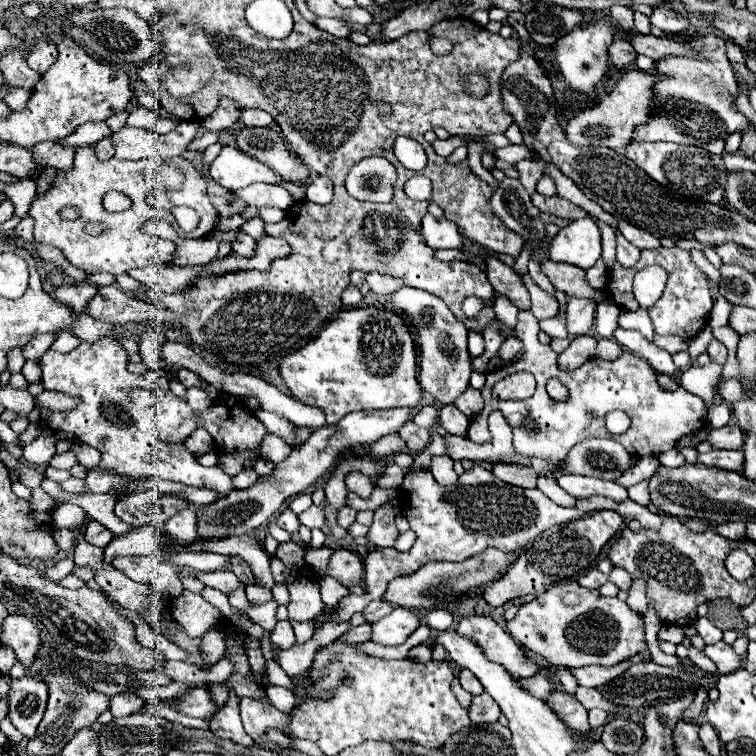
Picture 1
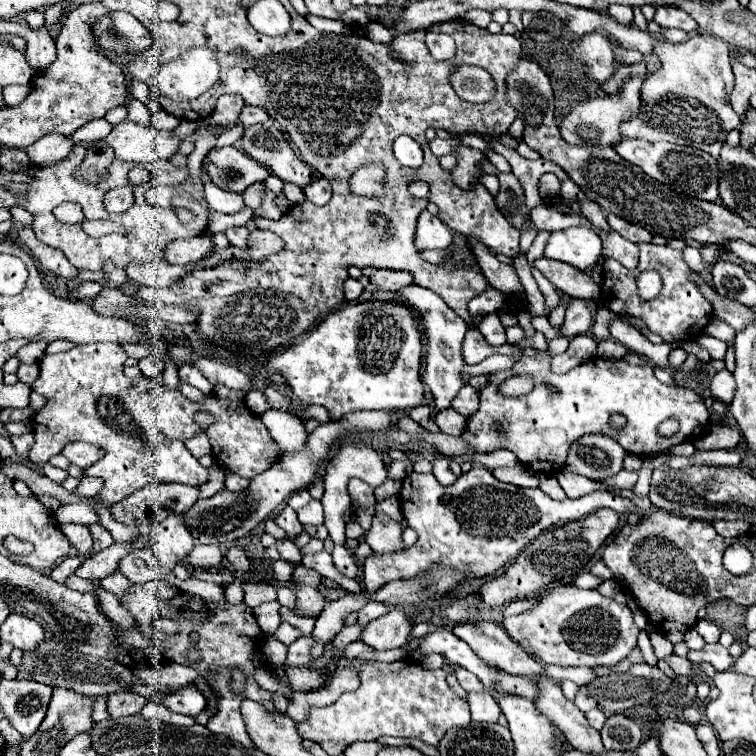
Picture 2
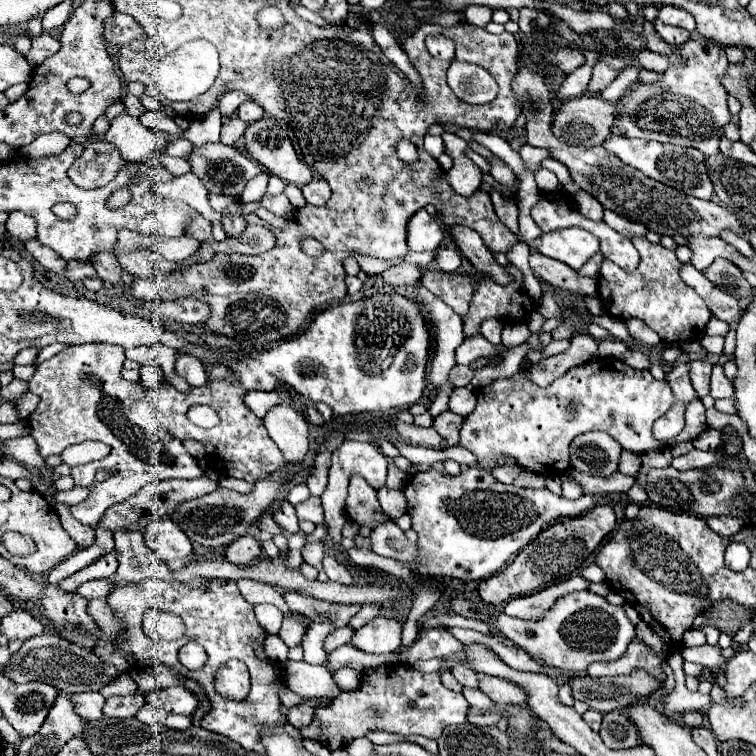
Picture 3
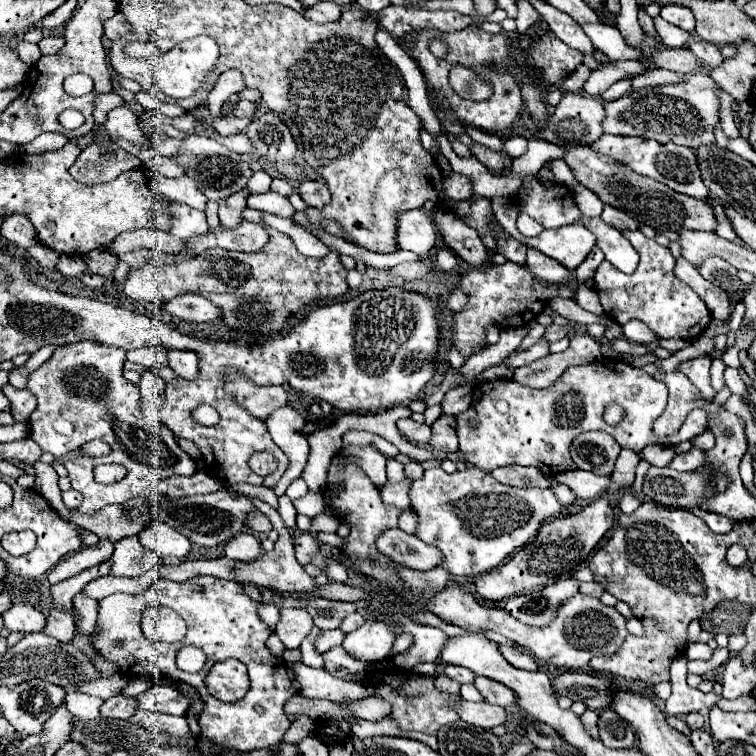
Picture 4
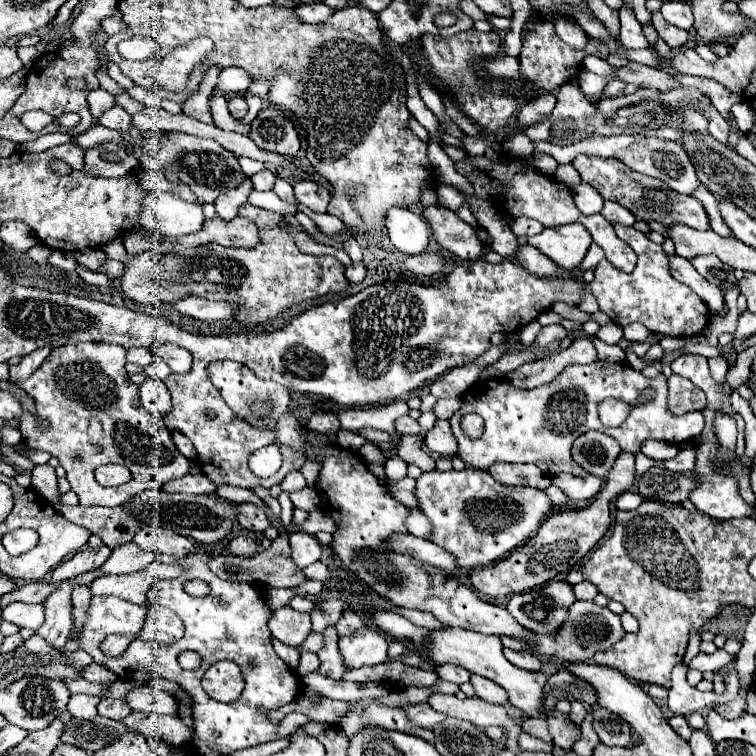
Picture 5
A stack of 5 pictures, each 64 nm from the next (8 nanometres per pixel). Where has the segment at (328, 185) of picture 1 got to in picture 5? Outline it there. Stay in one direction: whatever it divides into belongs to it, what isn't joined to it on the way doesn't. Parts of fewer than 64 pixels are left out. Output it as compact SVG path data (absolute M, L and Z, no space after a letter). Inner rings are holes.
M300 180L294 184L294 196L300 204L304 204L306 208L310 208L312 212L320 212L324 214L330 202L330 192L310 180Z

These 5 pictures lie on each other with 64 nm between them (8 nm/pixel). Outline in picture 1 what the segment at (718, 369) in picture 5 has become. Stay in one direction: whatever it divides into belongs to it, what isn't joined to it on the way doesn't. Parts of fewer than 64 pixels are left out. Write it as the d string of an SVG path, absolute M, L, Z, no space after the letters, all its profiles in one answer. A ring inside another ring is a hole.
M720 378L718 386L716 386L716 392L718 392L718 396L720 396L726 404L734 404L736 400L740 400L742 386L740 386L740 382L734 380L734 378Z

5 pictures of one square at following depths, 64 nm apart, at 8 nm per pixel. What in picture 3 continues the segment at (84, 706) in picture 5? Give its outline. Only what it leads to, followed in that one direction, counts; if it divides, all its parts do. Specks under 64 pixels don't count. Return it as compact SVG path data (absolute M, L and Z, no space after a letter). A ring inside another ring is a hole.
M84 692L84 694L70 694L70 702L74 704L74 712L78 712L84 720L100 720L104 718L102 706L106 698L98 692Z

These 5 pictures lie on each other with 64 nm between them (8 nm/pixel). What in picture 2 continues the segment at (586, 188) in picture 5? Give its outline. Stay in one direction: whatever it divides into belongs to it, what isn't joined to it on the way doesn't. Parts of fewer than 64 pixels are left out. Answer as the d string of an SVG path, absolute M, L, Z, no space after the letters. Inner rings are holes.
M584 198L584 200L580 200L578 204L580 204L580 212L582 212L594 226L598 226L598 228L602 228L602 230L610 230L610 228L608 228L608 222L606 222L606 216L604 216L604 210L602 210L596 202Z

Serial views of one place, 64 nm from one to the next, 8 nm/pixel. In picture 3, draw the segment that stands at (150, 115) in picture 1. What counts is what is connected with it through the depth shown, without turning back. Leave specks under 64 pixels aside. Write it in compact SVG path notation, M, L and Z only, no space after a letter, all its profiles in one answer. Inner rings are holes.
M127 94L123 99L123 103L127 113L131 116L140 118L146 112L146 109L143 107L140 100L132 94Z

